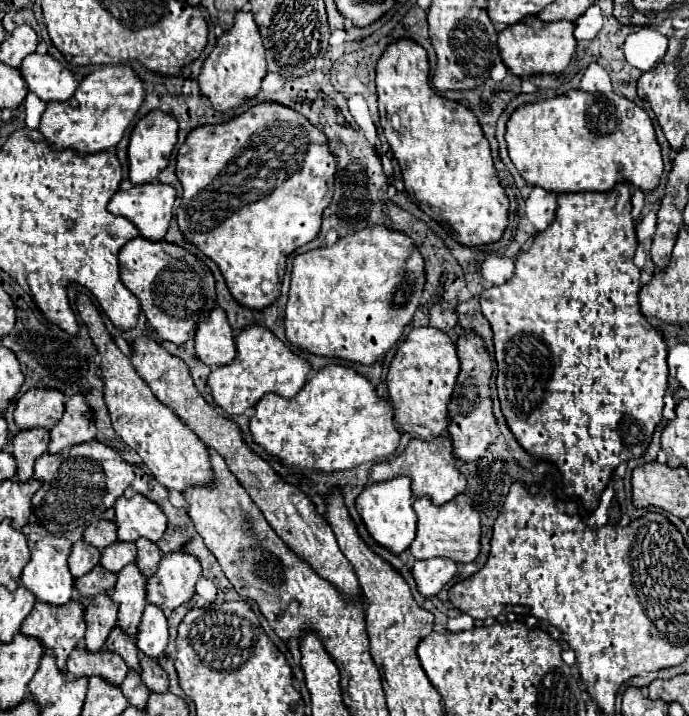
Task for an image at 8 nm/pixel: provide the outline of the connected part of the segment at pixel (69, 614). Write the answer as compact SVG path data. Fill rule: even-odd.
M72 599L68 607L44 607L36 603L22 623L22 633L36 637L44 649L52 651L58 669L64 671L68 655L84 637L82 603L78 599Z

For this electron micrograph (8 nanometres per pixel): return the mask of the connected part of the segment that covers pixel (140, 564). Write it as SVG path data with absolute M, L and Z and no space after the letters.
M138 539L136 543L136 567L144 577L152 577L158 571L158 563L162 559L156 543L148 543L148 539Z

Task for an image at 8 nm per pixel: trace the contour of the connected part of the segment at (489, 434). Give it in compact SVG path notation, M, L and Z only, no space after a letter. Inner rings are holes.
M470 331L456 341L456 353L460 359L460 373L452 391L452 401L448 403L448 435L452 439L454 457L472 463L480 459L488 445L492 445L500 435L500 429L492 415L492 399L488 385L492 377L492 359L484 347L484 341L472 335Z

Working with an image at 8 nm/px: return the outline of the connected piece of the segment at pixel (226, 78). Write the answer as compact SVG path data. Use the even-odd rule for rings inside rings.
M238 11L234 17L234 27L218 39L214 51L202 65L198 77L200 93L208 97L208 101L216 111L230 111L232 107L238 107L258 95L260 81L264 79L264 75L266 75L266 59L256 21L252 19L250 11Z

